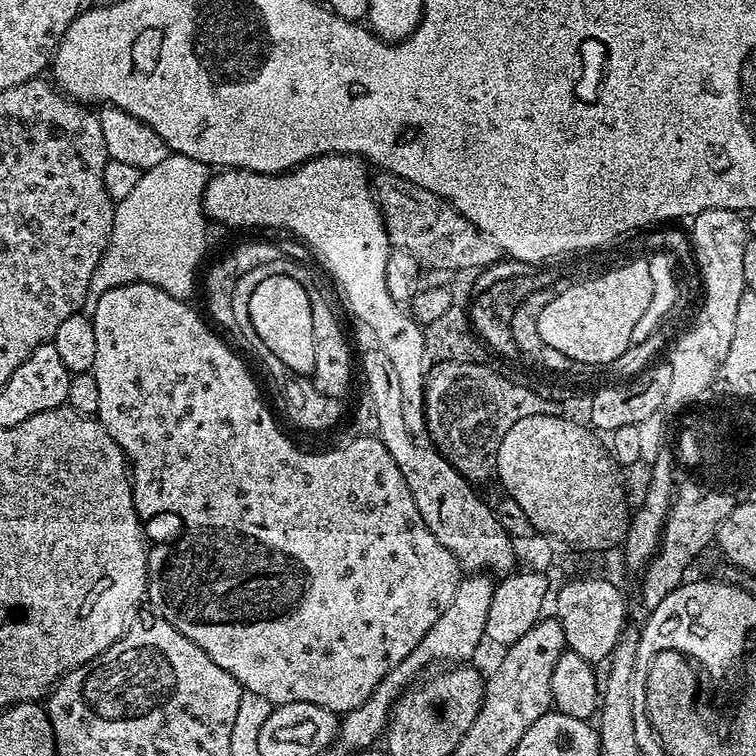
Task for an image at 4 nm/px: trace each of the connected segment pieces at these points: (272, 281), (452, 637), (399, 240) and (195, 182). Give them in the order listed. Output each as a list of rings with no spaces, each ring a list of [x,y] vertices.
[[[270,277],[263,279],[254,294],[250,297],[250,314],[253,317],[254,330],[262,338],[273,357],[279,359],[292,372],[311,373],[314,366],[314,334],[310,314],[310,298],[306,294],[304,284],[299,284],[294,278]]]
[[[468,574],[461,579],[458,590],[454,590],[454,598],[450,602],[450,606],[446,606],[446,610],[442,610],[442,614],[438,618],[438,622],[434,622],[434,626],[430,626],[430,630],[422,638],[422,642],[418,642],[418,646],[407,656],[404,661],[394,670],[390,670],[390,674],[386,674],[386,678],[379,684],[370,694],[370,698],[366,698],[366,702],[362,702],[362,706],[358,706],[354,710],[343,713],[342,719],[338,724],[338,740],[344,743],[348,748],[357,748],[363,750],[371,748],[377,743],[376,739],[385,735],[388,722],[392,714],[393,707],[397,700],[400,699],[401,692],[405,691],[421,675],[427,664],[436,664],[439,660],[452,660],[448,662],[468,662],[472,655],[476,652],[476,647],[480,643],[485,643],[486,637],[486,618],[490,614],[490,598],[492,597],[492,589],[494,580],[488,574]]]
[[[383,170],[371,177],[370,187],[380,207],[380,217],[384,219],[389,245],[413,255],[425,269],[476,270],[501,259],[501,250],[492,239],[430,190],[422,190],[422,186]]]
[[[170,154],[166,158],[162,158],[162,162],[158,162],[158,166],[154,166],[153,168],[145,168],[141,171],[140,177],[138,178],[137,184],[134,186],[134,191],[130,193],[127,198],[122,198],[121,200],[115,201],[114,204],[114,222],[112,223],[112,239],[108,242],[108,249],[104,252],[104,257],[100,259],[99,266],[94,270],[94,278],[90,282],[90,286],[88,287],[88,295],[89,297],[95,298],[101,296],[102,294],[106,294],[106,290],[110,290],[111,288],[117,288],[118,286],[122,286],[123,284],[153,284],[155,288],[160,288],[166,294],[170,294],[174,298],[178,298],[179,300],[183,300],[185,302],[191,301],[192,291],[195,288],[198,288],[198,282],[196,286],[196,271],[200,268],[200,263],[204,260],[204,251],[208,248],[208,236],[204,233],[204,224],[206,225],[206,217],[204,214],[204,191],[206,190],[206,186],[208,185],[210,179],[210,168],[209,165],[203,164],[202,162],[198,162],[194,158],[186,158],[185,156],[177,156],[175,154]]]

